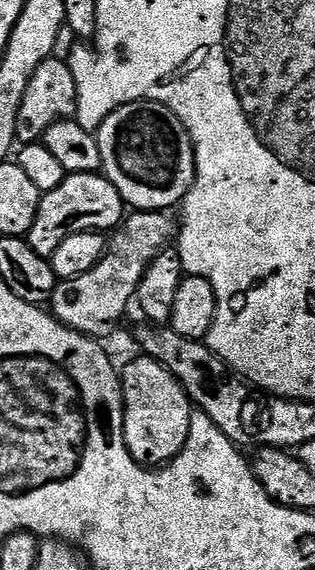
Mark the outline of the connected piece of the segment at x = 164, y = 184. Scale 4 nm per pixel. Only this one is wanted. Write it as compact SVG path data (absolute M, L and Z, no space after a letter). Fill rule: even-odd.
M132 102L111 112L111 116L103 120L96 136L101 153L101 170L109 182L115 184L126 207L137 212L169 212L172 206L177 208L184 203L191 184L197 178L195 152L187 128L183 128L179 116L175 116L171 108L158 102Z

